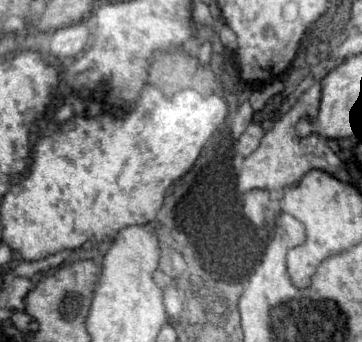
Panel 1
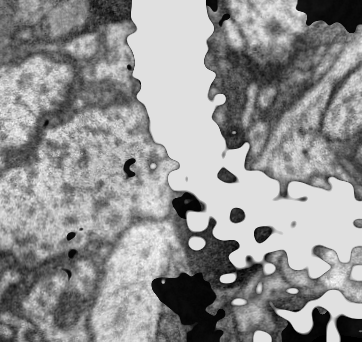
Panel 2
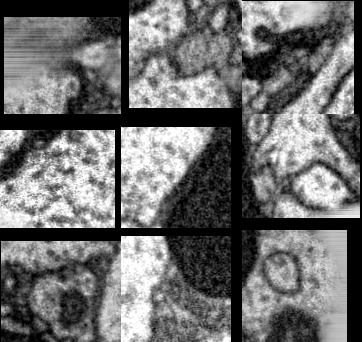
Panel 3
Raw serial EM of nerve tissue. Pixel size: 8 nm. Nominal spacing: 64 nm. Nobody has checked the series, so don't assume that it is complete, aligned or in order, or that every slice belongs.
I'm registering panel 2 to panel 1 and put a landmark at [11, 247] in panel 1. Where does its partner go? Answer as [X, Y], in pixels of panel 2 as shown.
[5, 244]

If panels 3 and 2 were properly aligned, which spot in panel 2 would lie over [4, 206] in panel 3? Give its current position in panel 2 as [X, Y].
[11, 181]

